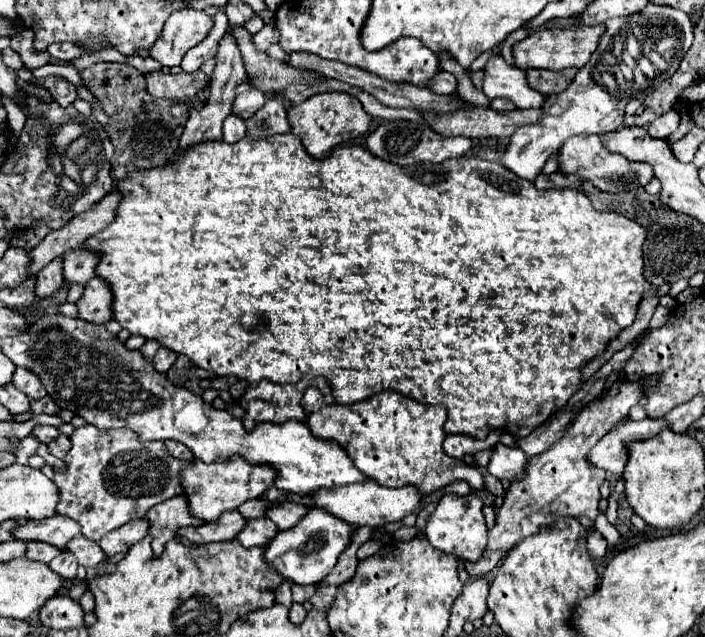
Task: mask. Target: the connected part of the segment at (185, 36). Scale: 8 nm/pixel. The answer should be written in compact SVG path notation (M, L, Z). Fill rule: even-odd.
M194 8L174 12L152 44L150 56L166 68L180 66L184 54L208 36L212 24L214 20L206 12L198 12Z

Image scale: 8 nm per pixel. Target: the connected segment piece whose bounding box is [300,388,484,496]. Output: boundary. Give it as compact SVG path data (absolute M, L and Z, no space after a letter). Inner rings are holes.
M308 388L300 404L306 412L306 424L312 434L336 442L354 466L380 486L416 486L422 496L430 496L458 480L466 480L472 490L484 488L484 478L476 468L442 450L446 438L442 430L446 412L440 406L420 404L408 396L400 396L398 392L380 392L380 396L372 396L372 400L362 400L360 404L350 406L324 404L324 398L316 388Z

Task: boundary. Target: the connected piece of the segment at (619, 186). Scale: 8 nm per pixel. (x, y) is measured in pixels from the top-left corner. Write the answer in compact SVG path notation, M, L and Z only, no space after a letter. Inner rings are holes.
M598 136L590 138L568 138L560 150L556 152L558 158L558 172L562 174L578 174L582 180L592 182L602 192L622 192L622 190L634 190L638 186L646 186L652 180L652 168L648 164L636 164L626 160L620 154L608 152Z

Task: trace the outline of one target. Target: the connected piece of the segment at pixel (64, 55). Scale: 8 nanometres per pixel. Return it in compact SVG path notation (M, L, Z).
M72 42L50 44L50 46L46 48L46 52L48 52L50 56L54 56L56 60L62 60L62 62L68 62L68 60L72 60L72 58L76 58L76 56L82 54L80 48L76 48L76 44L72 44Z

